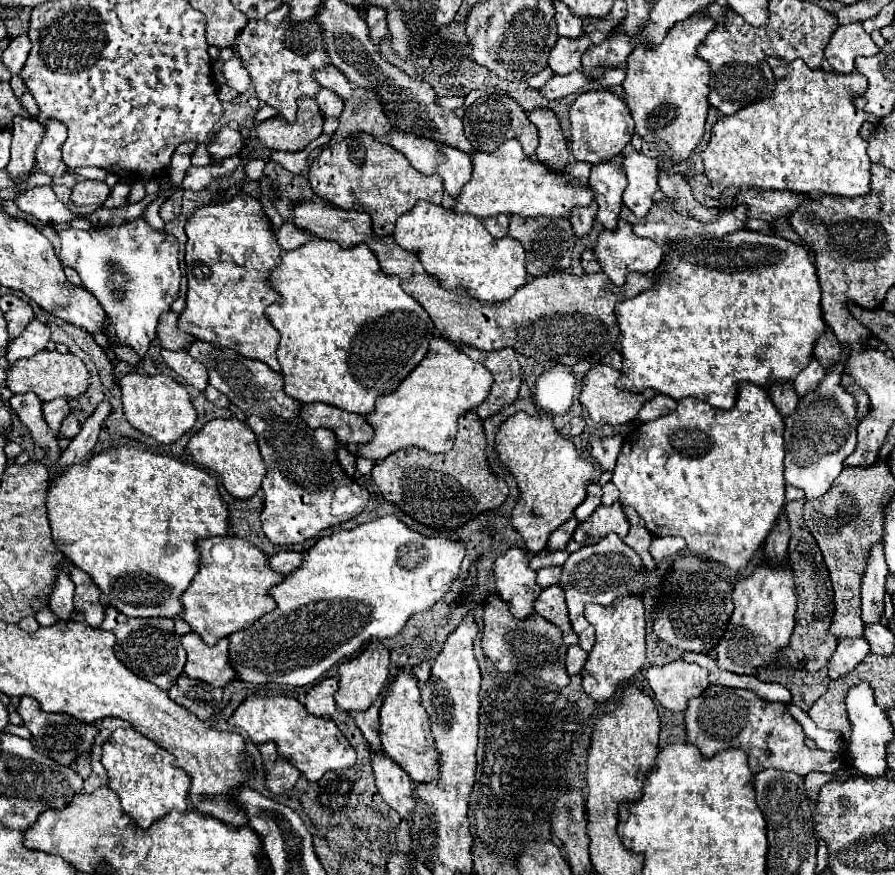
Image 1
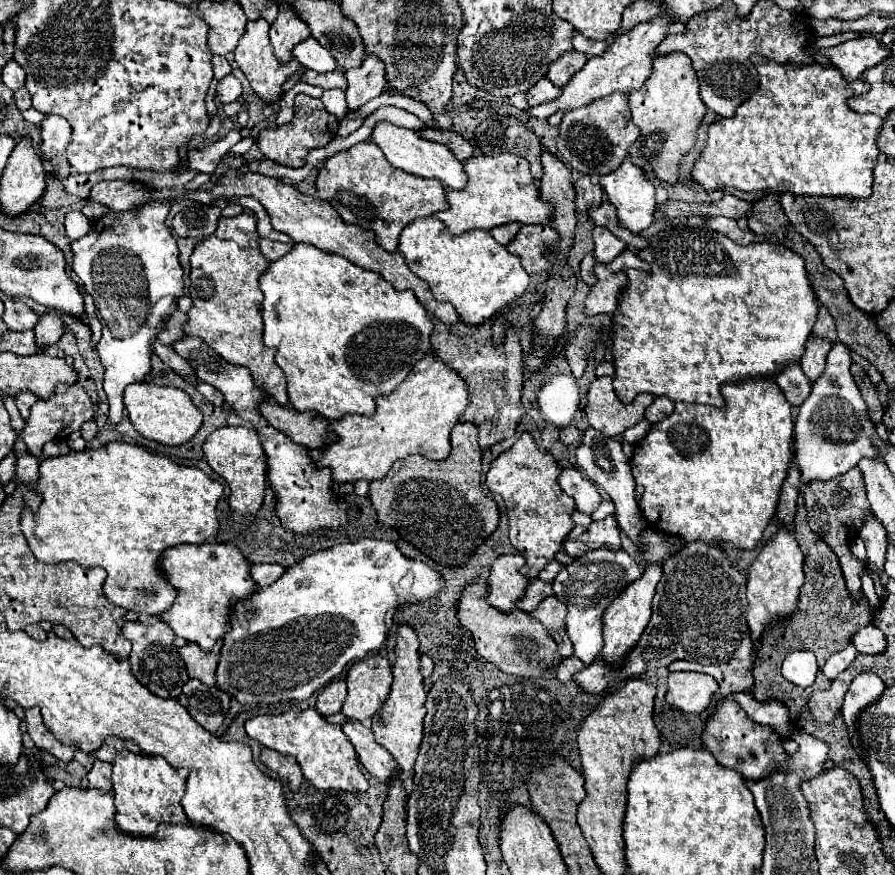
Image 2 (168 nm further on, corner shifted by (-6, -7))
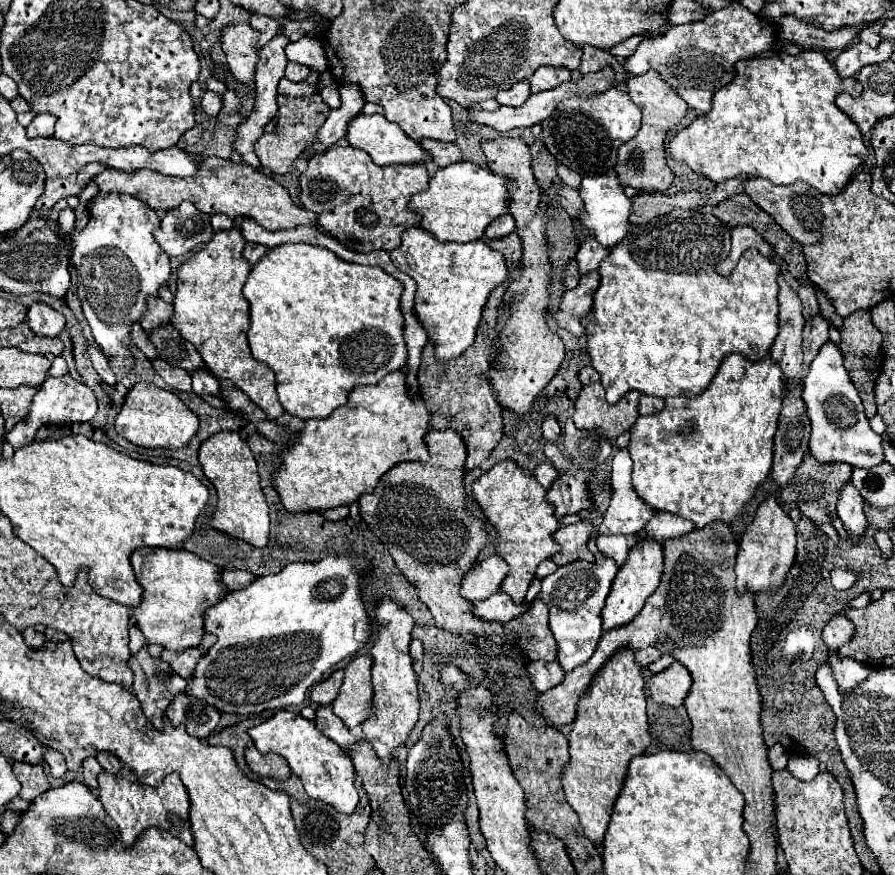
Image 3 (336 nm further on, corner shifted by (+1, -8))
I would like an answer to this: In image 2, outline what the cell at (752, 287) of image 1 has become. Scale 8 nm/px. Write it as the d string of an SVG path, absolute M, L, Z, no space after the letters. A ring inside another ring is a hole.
M684 217L678 225L672 225L660 233L656 233L648 247L638 251L638 257L648 263L648 271L642 269L628 269L624 271L628 275L628 285L622 289L618 299L618 309L612 313L612 355L614 355L614 393L616 397L628 405L638 393L650 393L650 395L664 395L672 401L688 401L688 403L700 403L700 405L716 405L724 407L724 399L720 395L720 383L724 381L742 381L750 377L774 377L778 375L786 363L798 361L804 353L804 343L808 341L814 321L816 321L816 297L812 295L812 287L808 285L808 273L804 267L804 259L800 255L788 251L780 245L770 243L750 243L746 247L732 243L726 235L706 227L706 217Z

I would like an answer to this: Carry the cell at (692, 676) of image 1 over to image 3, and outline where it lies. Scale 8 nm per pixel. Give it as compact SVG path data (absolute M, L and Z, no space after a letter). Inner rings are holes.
M673 662L667 670L651 676L649 692L651 692L653 702L673 706L673 708L683 706L685 696L687 696L689 688L693 686L691 680L693 678L689 676L689 670L683 664Z

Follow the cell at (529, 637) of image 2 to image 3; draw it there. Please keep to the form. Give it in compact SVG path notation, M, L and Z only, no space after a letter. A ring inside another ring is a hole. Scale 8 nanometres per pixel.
M431 430L425 436L425 442L431 452L429 462L401 462L385 472L377 488L359 498L361 518L385 544L401 572L415 584L421 602L427 604L439 628L461 638L473 638L491 658L505 654L527 666L531 660L517 644L519 636L515 632L505 632L505 624L485 624L485 620L477 620L477 616L473 616L473 604L459 594L465 572L477 564L477 556L485 544L497 542L497 538L485 530L483 522L467 508L463 486L465 442L461 440L461 434L453 430ZM477 634L499 634L507 642L495 644L487 636Z

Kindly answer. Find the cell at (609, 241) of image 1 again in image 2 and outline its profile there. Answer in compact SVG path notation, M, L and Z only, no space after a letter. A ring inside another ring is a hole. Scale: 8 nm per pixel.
M624 251L618 255L612 263L596 263L594 273L598 277L598 283L592 285L586 301L584 301L584 315L586 317L596 317L600 313L612 315L616 311L616 299L620 297L620 291L626 285L626 275L624 269L634 267L634 269L648 269L646 263L632 251Z

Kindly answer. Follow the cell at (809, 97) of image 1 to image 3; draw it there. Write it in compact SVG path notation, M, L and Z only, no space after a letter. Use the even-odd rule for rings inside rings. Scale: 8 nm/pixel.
M817 50L797 56L779 54L771 58L747 58L735 64L737 78L713 96L713 108L701 114L671 140L671 156L687 164L693 172L721 184L729 178L767 178L773 184L795 184L803 180L821 194L839 194L867 158L861 130L835 106L837 94L859 94L863 87L855 78L841 80L835 66Z

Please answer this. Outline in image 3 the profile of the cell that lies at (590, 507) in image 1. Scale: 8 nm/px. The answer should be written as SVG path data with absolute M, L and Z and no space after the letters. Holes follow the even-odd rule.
M541 464L541 466L537 466L537 468L535 468L535 476L537 476L537 482L539 482L545 490L549 490L549 488L555 484L555 480L557 480L557 472L555 472L555 468L553 468L551 464Z

